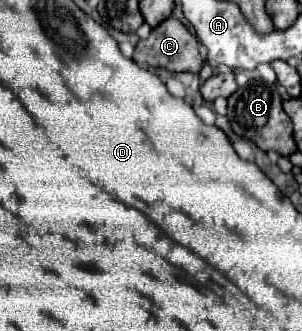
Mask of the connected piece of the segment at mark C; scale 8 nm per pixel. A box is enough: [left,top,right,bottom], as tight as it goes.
[133,16,205,74]

